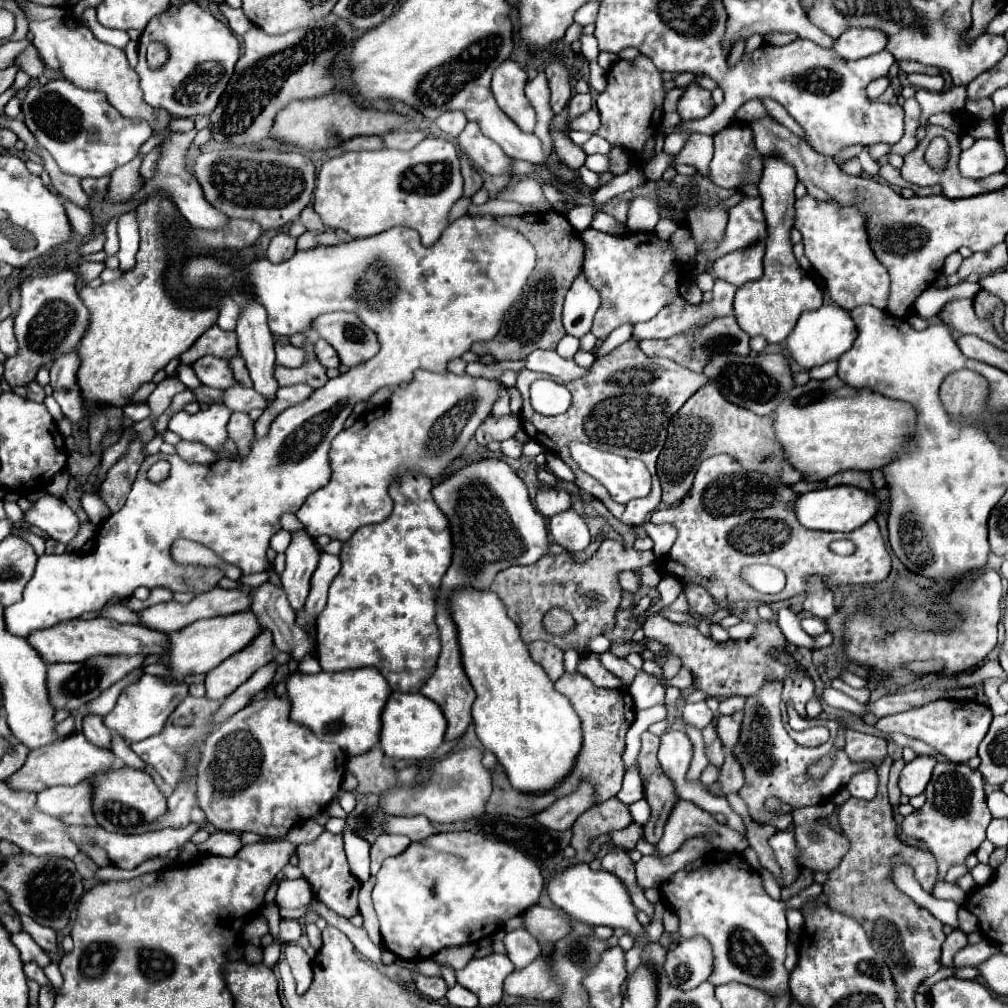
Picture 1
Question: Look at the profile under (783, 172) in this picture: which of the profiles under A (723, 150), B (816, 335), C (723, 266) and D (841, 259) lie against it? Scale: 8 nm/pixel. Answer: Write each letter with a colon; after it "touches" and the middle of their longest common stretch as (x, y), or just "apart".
A: touches (762, 171)
B: touches (798, 319)
C: touches (762, 264)
D: touches (794, 213)

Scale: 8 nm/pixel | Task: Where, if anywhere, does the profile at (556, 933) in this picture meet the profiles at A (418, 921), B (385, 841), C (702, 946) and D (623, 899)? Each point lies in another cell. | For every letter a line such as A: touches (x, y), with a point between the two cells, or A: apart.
A: touches (527, 908)
B: apart
C: apart
D: touches (563, 911)

